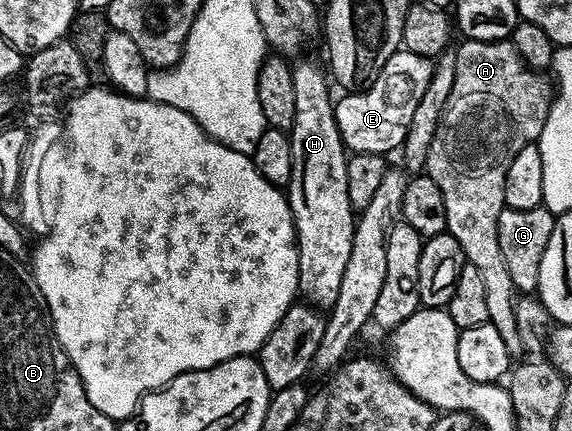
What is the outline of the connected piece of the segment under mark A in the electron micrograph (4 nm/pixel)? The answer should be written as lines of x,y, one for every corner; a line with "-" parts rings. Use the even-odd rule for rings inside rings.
466,39
456,47
454,56
456,81
452,81
452,94
444,105
436,137
432,137
424,171
444,193
448,235
462,250
466,262
476,265
484,281
489,323
500,329
511,356
518,357
523,349
514,312
516,288
508,277
498,236
500,213
506,206
504,177
508,177
512,157
526,143
537,143
556,91
551,80
543,72
533,71
507,40
489,43

